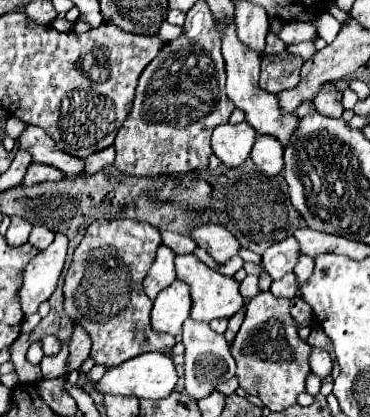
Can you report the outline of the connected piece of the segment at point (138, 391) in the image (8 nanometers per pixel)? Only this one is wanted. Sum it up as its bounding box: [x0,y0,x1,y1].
[94,353,178,399]

